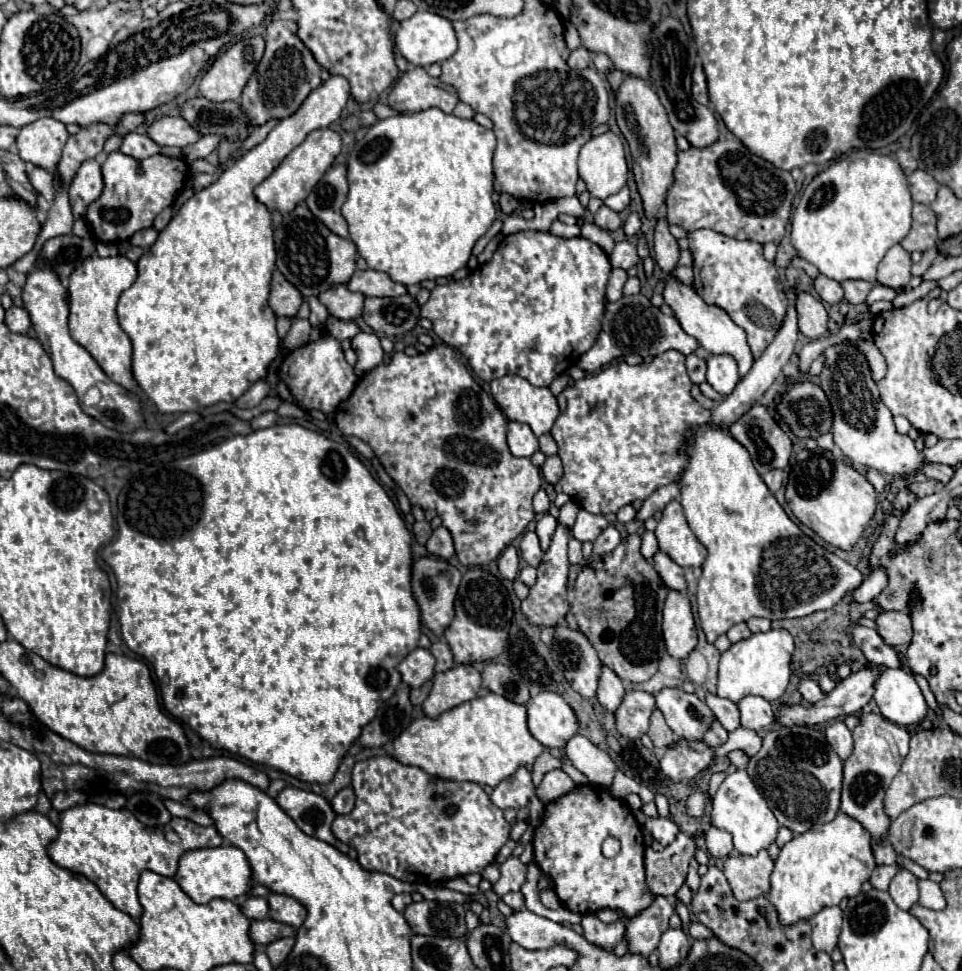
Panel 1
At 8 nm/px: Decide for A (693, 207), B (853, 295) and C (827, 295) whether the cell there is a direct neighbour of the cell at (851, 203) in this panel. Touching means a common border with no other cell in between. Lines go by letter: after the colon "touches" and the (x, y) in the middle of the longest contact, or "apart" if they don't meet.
A: touches (791, 209)
B: touches (857, 279)
C: touches (830, 278)

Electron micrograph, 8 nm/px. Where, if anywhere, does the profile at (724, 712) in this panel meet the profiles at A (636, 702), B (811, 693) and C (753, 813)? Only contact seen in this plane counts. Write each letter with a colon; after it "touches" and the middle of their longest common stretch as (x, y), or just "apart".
A: apart
B: apart
C: apart

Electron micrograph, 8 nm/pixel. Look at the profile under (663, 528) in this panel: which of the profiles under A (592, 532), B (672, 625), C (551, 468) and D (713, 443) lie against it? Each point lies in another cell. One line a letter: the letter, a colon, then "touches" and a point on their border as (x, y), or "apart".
A: apart
B: apart
C: apart
D: touches (693, 532)

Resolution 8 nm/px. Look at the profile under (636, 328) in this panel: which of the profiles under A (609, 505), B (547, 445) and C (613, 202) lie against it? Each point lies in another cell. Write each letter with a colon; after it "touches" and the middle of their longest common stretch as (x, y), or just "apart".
A: touches (671, 349)
B: apart
C: apart

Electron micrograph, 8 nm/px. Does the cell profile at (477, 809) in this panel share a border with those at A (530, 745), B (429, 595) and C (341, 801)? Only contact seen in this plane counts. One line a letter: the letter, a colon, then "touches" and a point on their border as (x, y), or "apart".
A: touches (433, 775)
B: apart
C: touches (354, 802)

